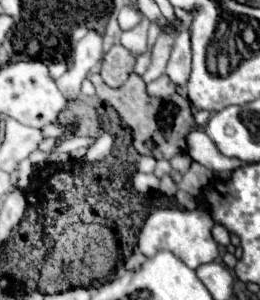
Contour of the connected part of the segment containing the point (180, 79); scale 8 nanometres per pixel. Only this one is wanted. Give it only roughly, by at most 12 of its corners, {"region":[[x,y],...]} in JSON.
{"region":[[180,32],[166,66],[166,76],[184,86],[192,52],[188,32]]}

